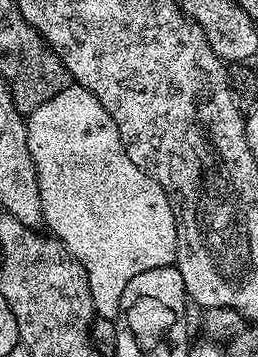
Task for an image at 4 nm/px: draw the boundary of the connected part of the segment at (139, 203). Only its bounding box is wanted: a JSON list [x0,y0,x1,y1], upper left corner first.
[26,83,178,319]

